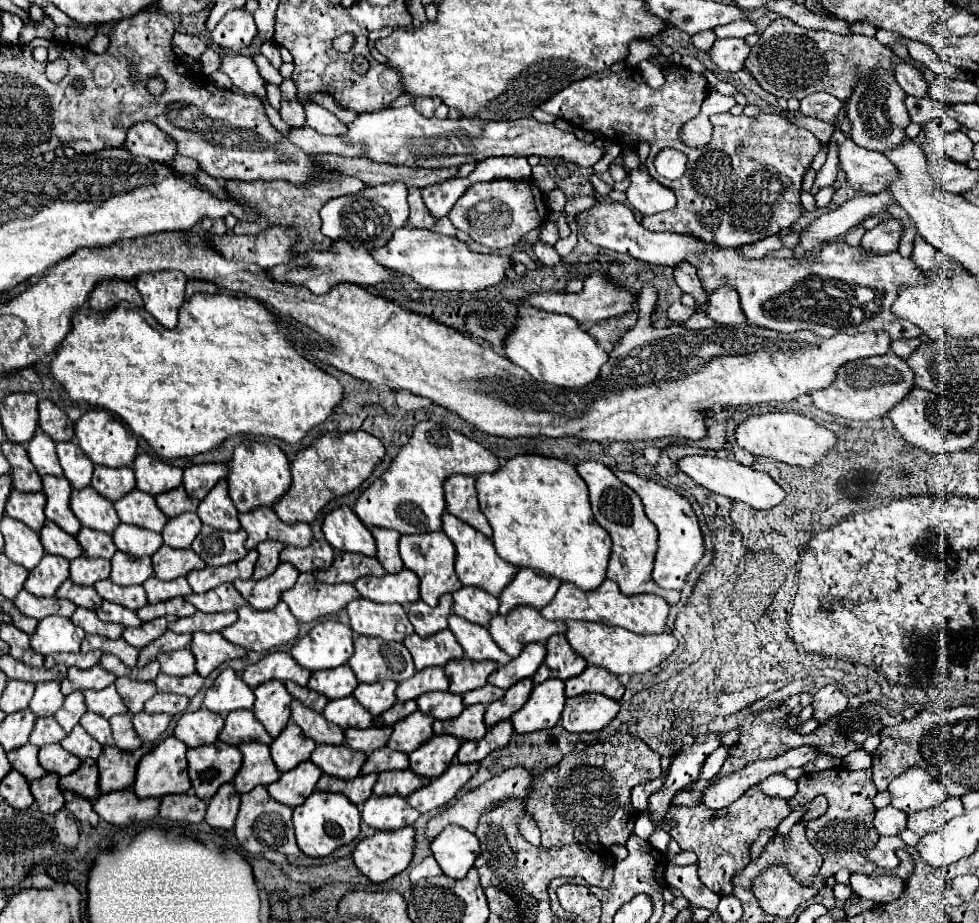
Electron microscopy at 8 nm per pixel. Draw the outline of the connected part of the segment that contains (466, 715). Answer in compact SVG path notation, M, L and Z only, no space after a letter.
M472 705L466 707L458 717L450 721L434 721L434 733L448 733L462 741L468 739L482 739L486 735L484 725L484 705Z

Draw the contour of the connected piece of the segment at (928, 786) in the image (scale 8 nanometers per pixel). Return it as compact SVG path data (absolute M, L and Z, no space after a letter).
M910 767L898 775L890 783L888 791L892 793L892 805L904 813L932 809L948 797L946 787L920 767Z

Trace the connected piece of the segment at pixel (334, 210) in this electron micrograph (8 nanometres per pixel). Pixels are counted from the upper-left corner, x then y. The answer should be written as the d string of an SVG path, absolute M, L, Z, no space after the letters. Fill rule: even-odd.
M382 183L374 187L366 187L354 195L344 195L338 199L330 199L322 211L322 233L330 239L348 239L352 247L384 247L392 233L406 225L408 221L408 189L404 183Z

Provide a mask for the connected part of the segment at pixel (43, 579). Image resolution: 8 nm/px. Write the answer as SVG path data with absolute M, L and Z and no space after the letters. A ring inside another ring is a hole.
M44 555L40 563L30 571L24 589L36 597L52 597L56 589L68 579L70 563L64 557Z

